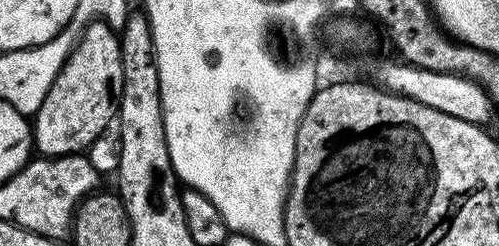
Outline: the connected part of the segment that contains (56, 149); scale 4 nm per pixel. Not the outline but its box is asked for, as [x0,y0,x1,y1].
[31,21,122,158]

